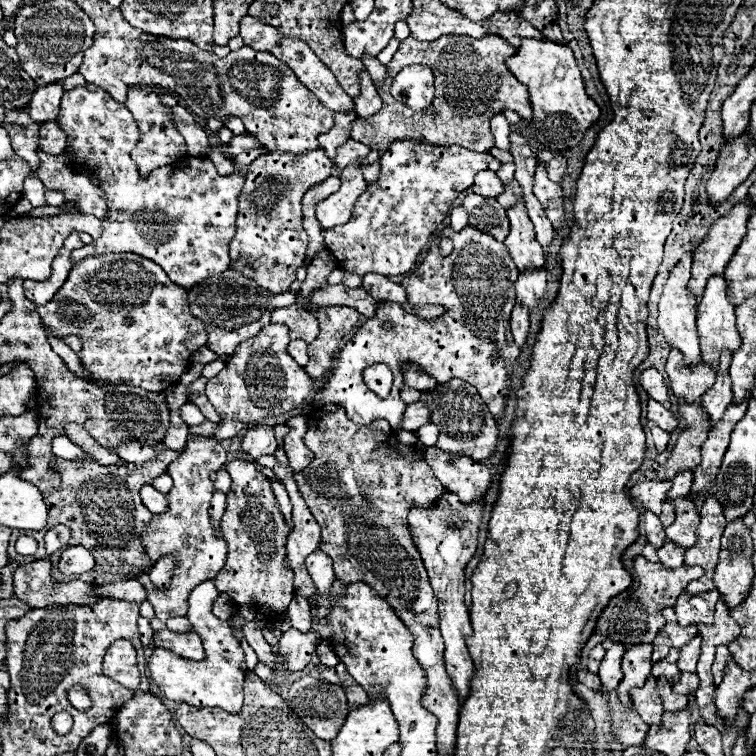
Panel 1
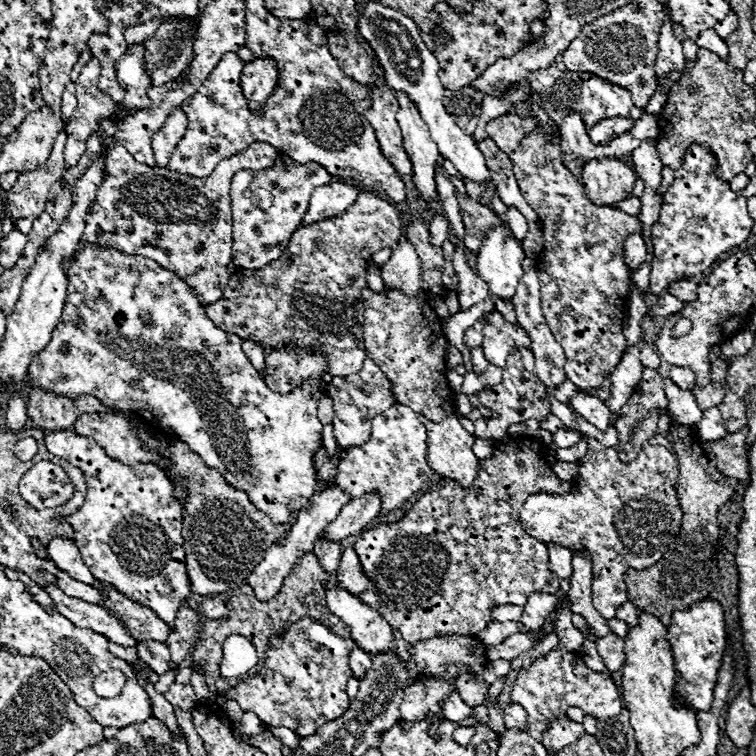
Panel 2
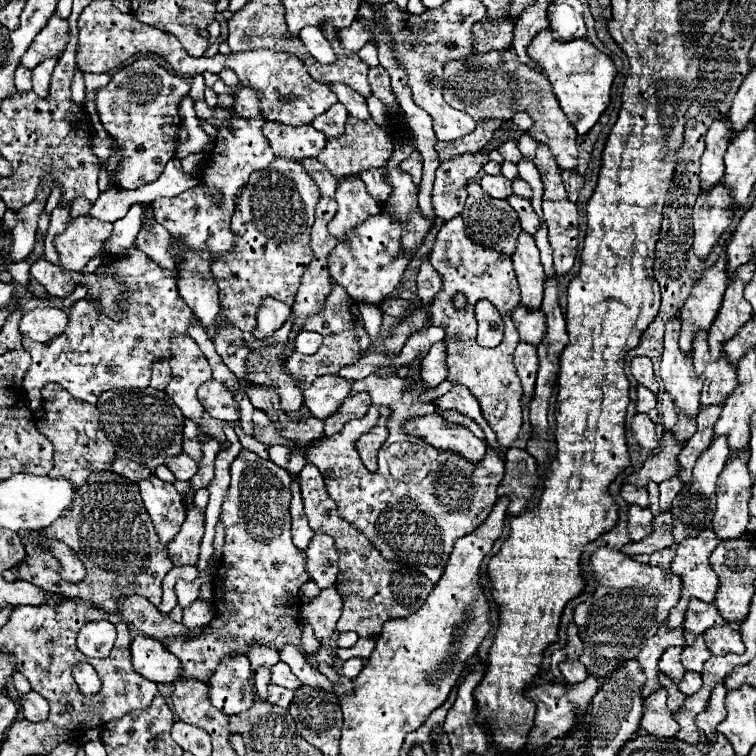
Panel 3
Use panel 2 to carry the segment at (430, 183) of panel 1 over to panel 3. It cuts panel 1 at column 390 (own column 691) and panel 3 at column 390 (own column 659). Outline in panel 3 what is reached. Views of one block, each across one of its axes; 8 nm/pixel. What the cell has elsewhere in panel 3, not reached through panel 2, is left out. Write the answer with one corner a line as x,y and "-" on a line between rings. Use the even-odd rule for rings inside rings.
382,210
380,216
372,216
350,232
348,244
336,244
330,256
330,274
356,304
378,306
386,300
400,284
400,278
412,256
404,256
404,250
418,250
432,222
426,220
418,210
412,212
408,222
396,222

